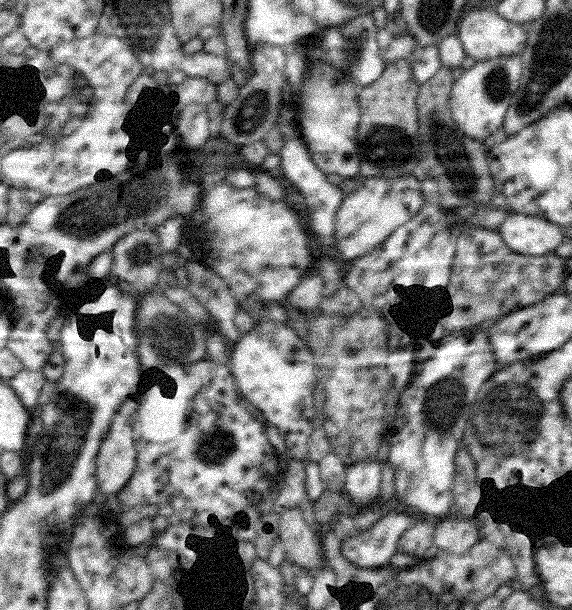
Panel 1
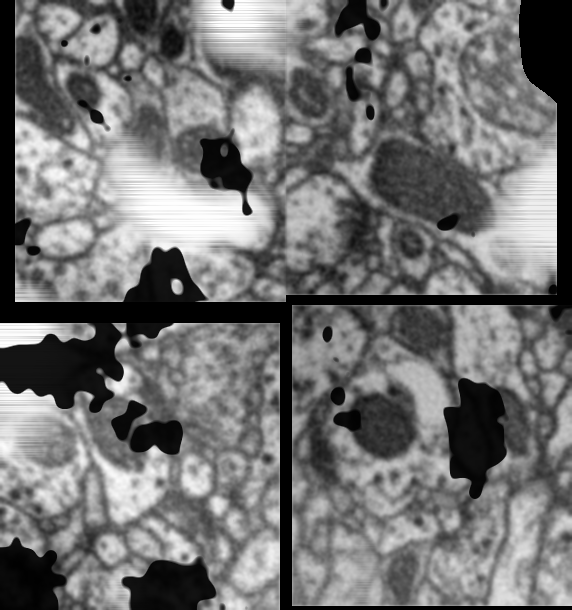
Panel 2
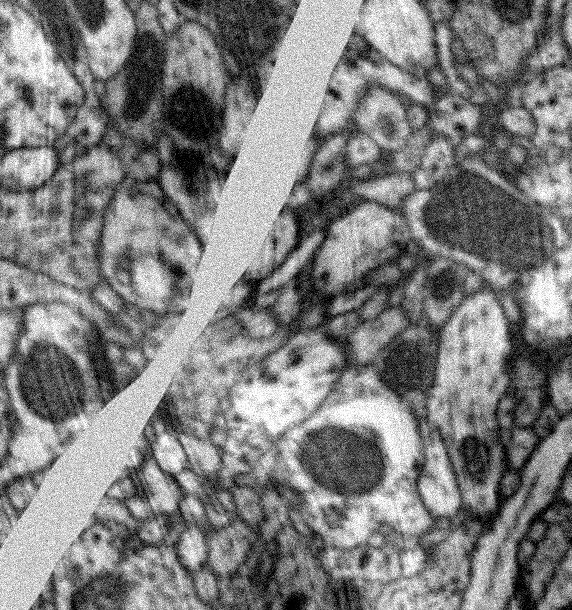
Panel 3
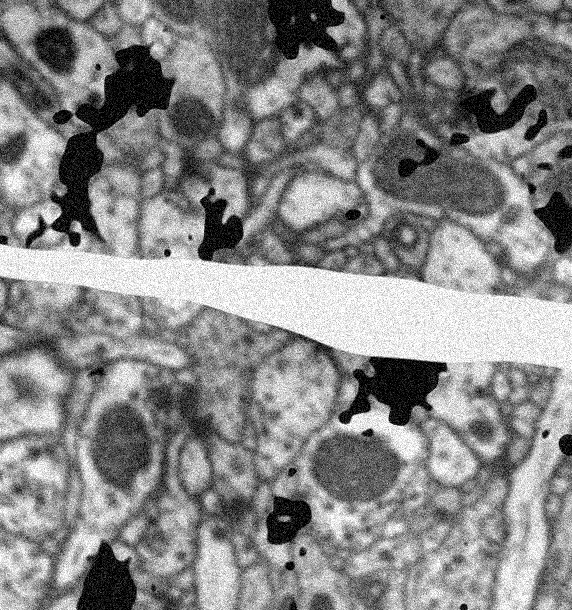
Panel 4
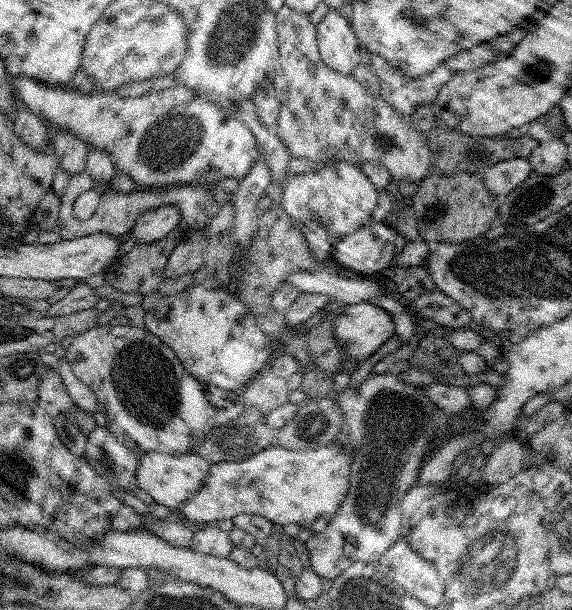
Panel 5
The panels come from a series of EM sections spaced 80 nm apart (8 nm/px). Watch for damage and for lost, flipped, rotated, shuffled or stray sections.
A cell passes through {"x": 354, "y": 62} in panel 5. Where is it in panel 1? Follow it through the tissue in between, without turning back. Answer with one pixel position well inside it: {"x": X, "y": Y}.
{"x": 532, "y": 237}

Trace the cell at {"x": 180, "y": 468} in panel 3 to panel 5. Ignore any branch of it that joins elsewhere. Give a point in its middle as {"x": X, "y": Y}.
{"x": 152, "y": 226}

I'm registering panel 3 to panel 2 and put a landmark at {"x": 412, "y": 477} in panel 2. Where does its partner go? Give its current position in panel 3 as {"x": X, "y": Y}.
{"x": 376, "y": 515}

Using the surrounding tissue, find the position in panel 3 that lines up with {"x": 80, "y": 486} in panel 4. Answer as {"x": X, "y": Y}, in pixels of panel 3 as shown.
{"x": 5, "y": 416}

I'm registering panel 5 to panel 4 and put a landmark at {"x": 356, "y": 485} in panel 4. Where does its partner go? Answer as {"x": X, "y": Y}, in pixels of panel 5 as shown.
{"x": 127, "y": 378}

